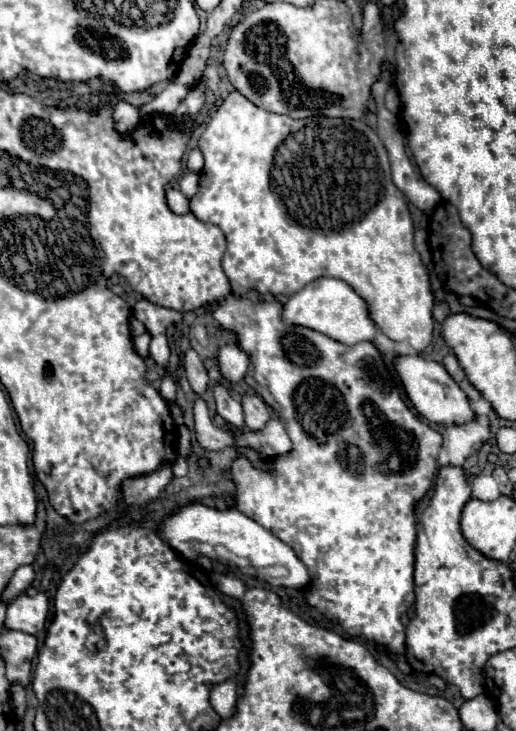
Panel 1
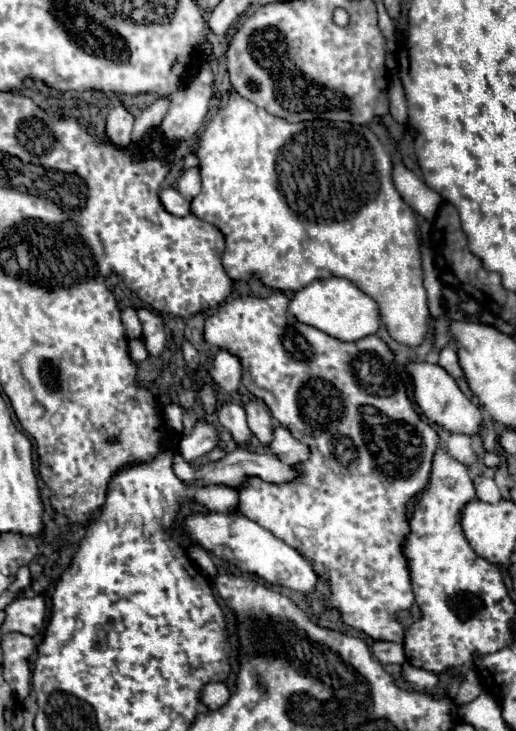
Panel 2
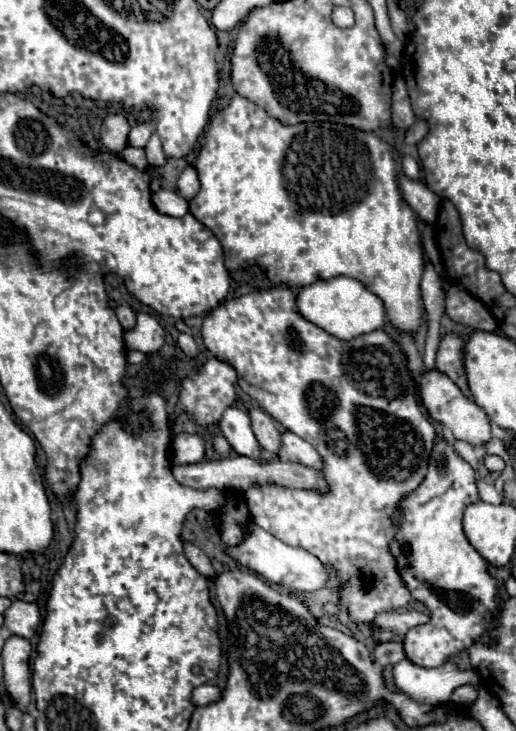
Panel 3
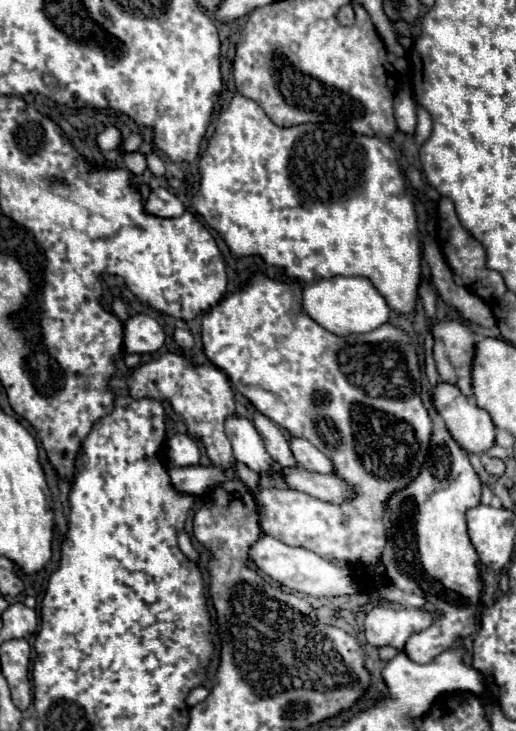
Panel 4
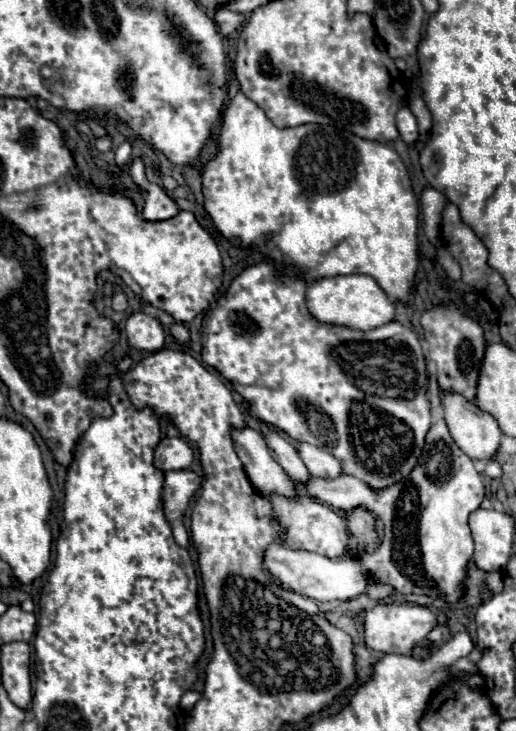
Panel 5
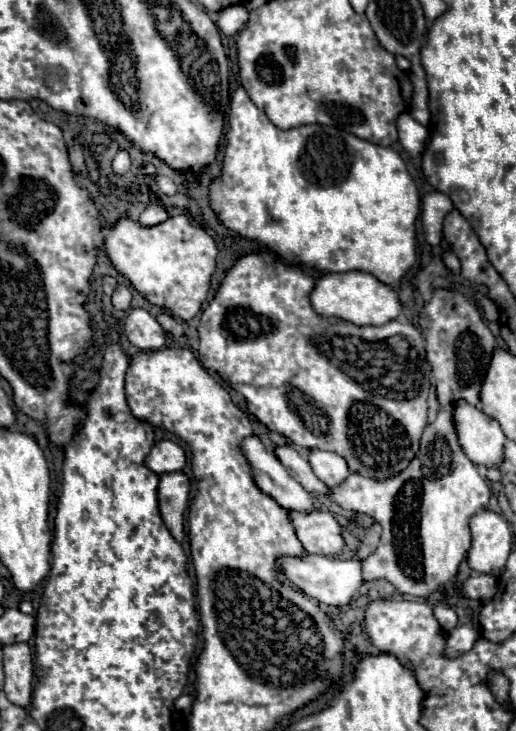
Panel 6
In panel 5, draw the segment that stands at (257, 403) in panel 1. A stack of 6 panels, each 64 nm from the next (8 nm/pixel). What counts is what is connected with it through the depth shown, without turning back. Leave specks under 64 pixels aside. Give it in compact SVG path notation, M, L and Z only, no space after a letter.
M262 422L262 432L266 436L266 444L270 448L270 454L274 456L274 460L286 470L286 474L294 480L294 482L300 482L300 484L306 484L312 476L308 472L308 468L304 466L304 462L300 460L298 456L298 450L288 444L274 428L270 428L268 424Z

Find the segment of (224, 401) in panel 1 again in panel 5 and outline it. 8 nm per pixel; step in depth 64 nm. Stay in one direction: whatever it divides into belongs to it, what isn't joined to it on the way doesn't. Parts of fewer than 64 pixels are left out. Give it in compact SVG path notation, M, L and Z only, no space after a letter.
M252 428L234 430L234 448L240 456L250 482L258 488L264 496L284 496L284 498L296 498L300 496L298 484L288 478L288 474L280 468L280 464L272 458L262 434L258 434Z

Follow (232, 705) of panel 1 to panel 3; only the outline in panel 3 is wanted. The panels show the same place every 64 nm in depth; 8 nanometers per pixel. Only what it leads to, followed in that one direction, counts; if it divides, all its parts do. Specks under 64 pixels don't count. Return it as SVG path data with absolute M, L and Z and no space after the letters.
M202 684L192 692L192 704L196 706L206 706L218 698L220 698L220 688L210 686L210 684Z

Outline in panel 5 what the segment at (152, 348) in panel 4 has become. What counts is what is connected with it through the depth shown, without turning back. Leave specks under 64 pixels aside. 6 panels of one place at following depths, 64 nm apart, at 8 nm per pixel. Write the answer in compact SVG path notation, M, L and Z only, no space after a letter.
M134 312L126 320L124 332L128 336L128 344L136 350L156 352L164 346L164 330L160 322L144 312Z

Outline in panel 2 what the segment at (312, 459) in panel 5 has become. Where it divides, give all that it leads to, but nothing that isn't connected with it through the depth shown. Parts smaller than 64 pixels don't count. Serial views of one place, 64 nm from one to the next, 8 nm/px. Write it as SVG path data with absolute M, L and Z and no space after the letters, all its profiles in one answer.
M284 426L274 428L274 440L268 446L268 450L286 464L300 464L310 456L310 448L304 446L300 440L296 440Z

